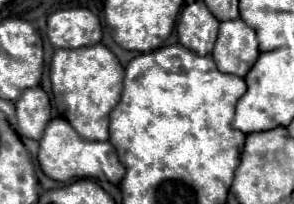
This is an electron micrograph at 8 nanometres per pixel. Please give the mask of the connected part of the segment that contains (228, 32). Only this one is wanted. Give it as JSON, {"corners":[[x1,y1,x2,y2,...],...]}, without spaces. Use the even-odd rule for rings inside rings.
{"corners":[[241,18,221,22,213,58,221,72,245,76,259,58,255,30,249,28]]}

